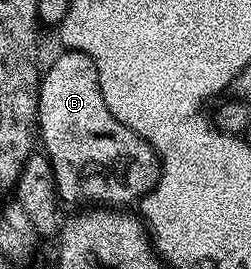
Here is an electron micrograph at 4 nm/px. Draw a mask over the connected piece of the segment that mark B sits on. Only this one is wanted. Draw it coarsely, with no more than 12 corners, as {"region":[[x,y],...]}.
{"region":[[92,58],[45,65],[38,134],[59,201],[106,210],[158,180]]}

